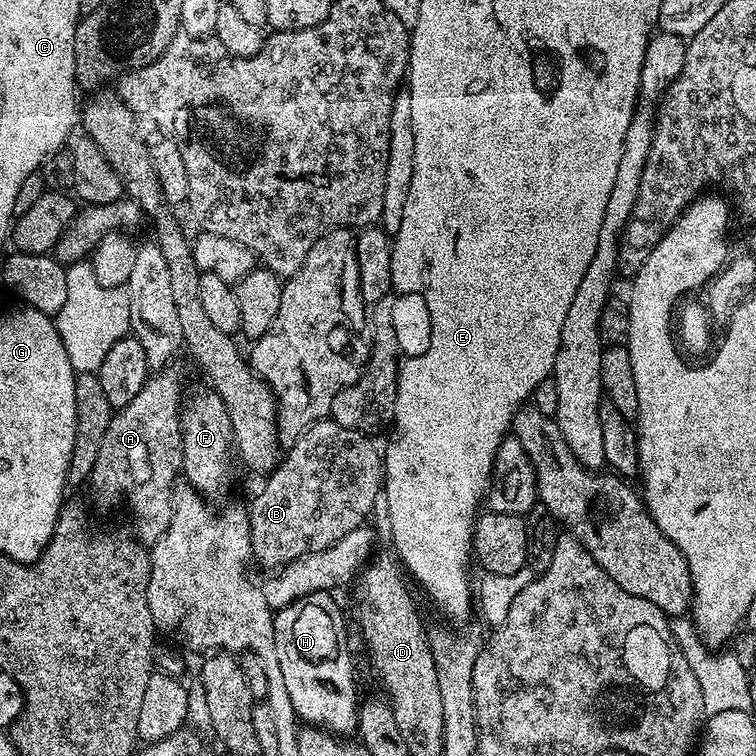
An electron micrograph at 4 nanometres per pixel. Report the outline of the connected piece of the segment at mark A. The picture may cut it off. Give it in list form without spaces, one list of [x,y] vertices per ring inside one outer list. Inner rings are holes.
[[[175,367],[161,368],[149,375],[138,395],[125,408],[113,411],[90,481],[92,496],[102,507],[116,508],[128,500],[136,523],[135,539],[145,546],[155,544],[170,526],[172,493],[184,466],[180,433],[180,391],[184,384]]]

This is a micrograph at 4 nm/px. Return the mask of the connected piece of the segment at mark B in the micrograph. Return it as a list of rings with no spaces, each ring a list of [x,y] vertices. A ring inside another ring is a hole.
[[[331,418],[319,420],[314,426],[310,426],[302,433],[297,440],[283,453],[282,459],[272,469],[268,480],[260,488],[260,493],[253,498],[252,504],[248,508],[248,521],[250,522],[250,542],[252,543],[252,555],[255,563],[260,563],[266,570],[277,570],[284,564],[294,562],[296,558],[300,558],[310,551],[322,551],[327,547],[338,542],[344,535],[349,534],[356,527],[362,527],[368,520],[367,516],[371,514],[372,507],[378,504],[382,496],[382,452],[371,435],[359,432],[358,430],[346,430],[346,426],[338,426],[338,422],[334,422]]]

